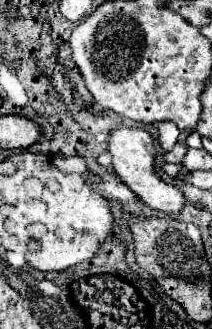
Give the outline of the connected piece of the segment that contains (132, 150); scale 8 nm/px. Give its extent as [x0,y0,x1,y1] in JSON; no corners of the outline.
[107,127,185,215]

